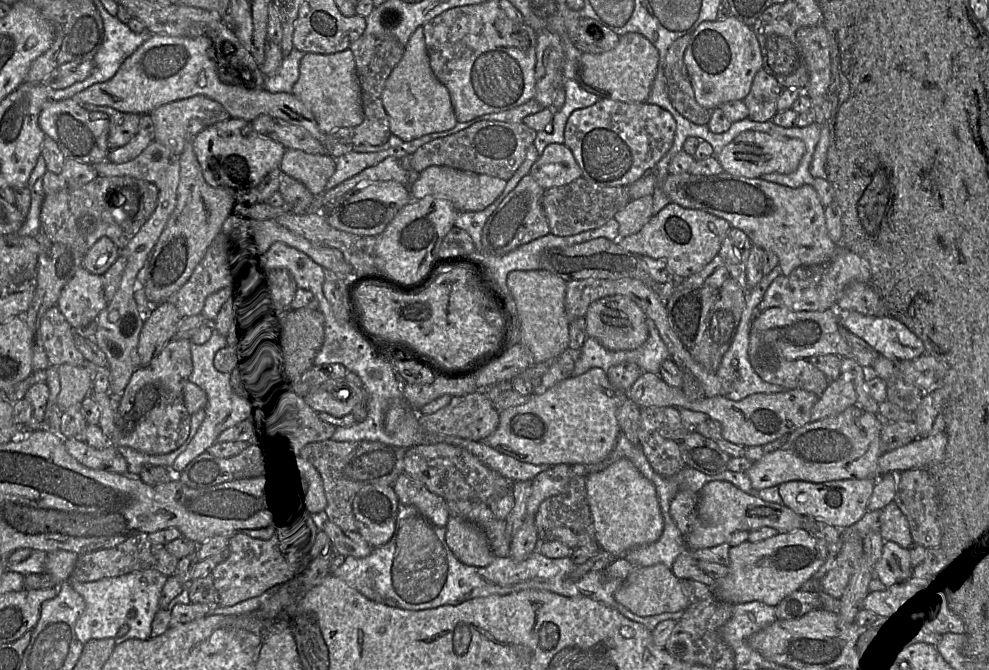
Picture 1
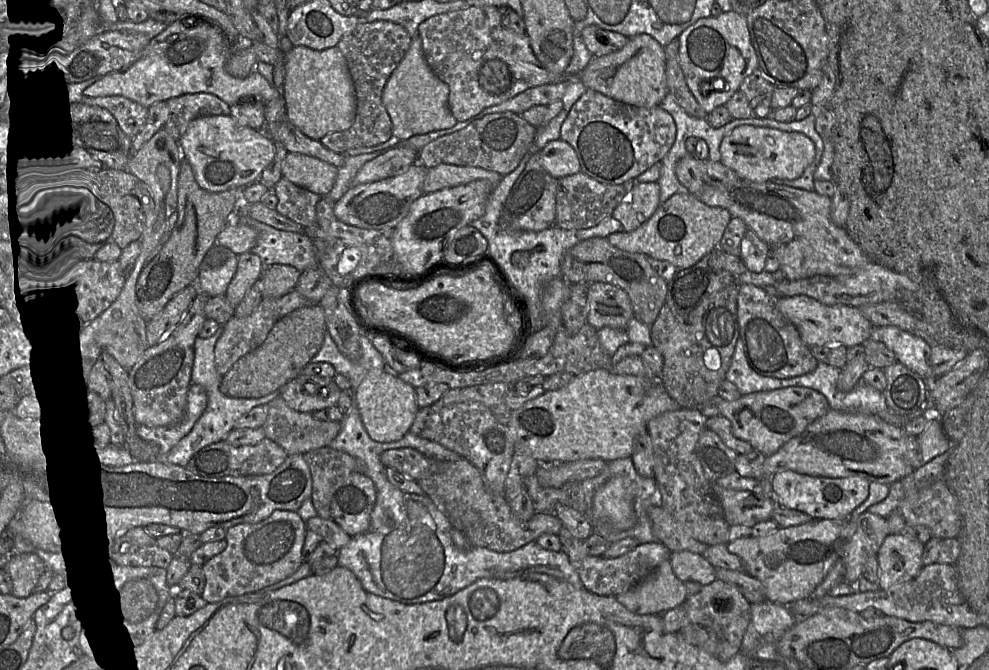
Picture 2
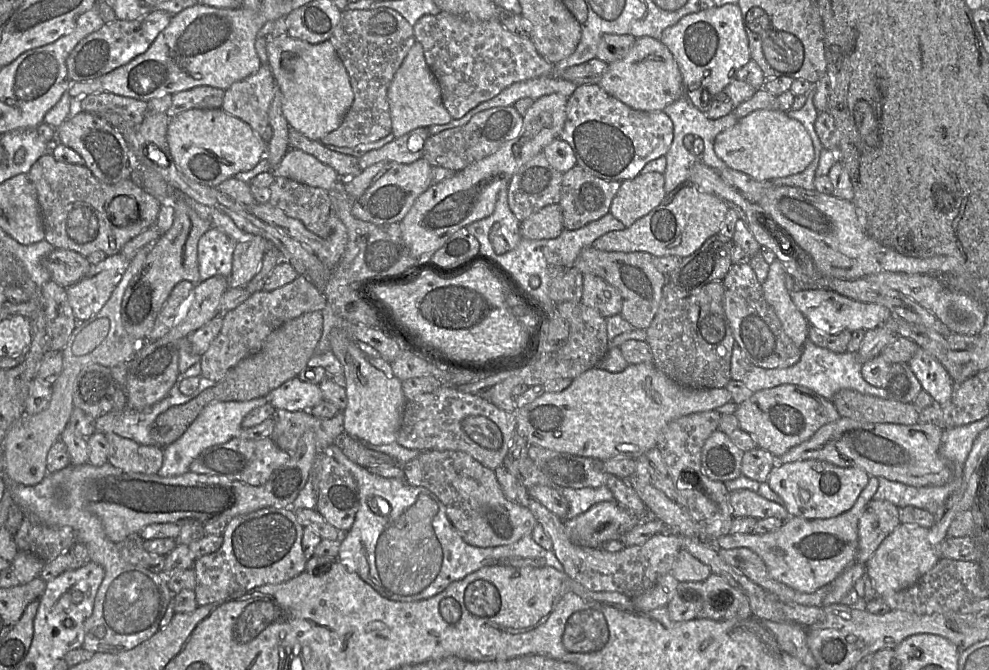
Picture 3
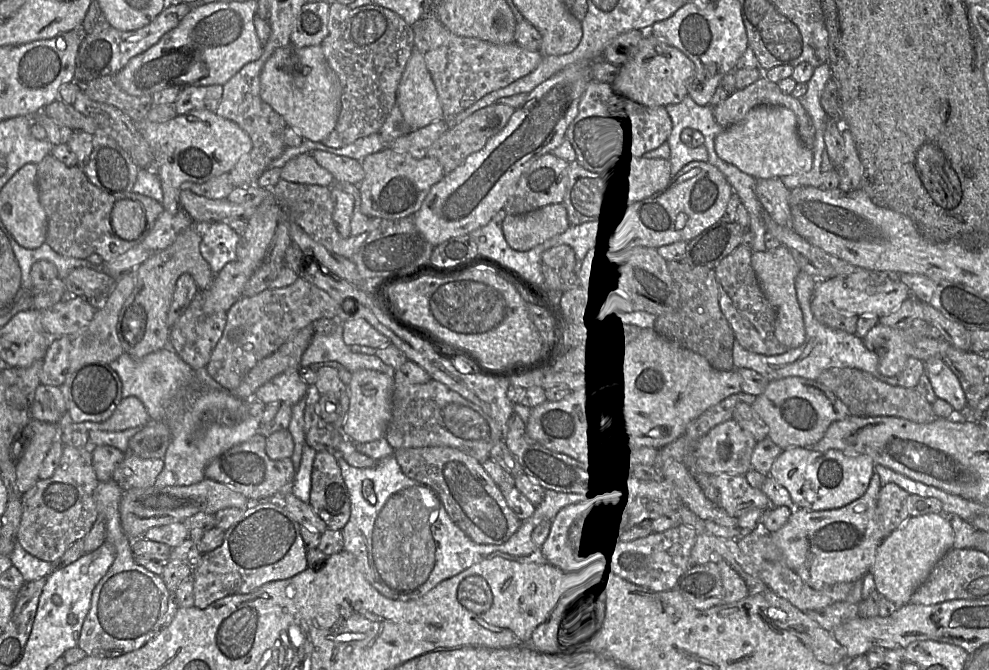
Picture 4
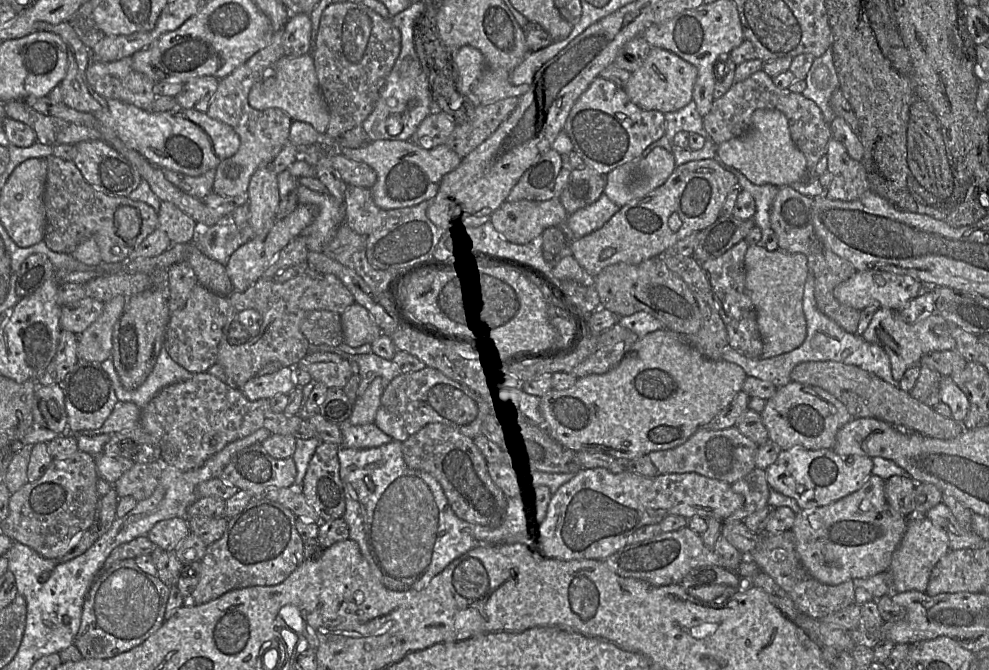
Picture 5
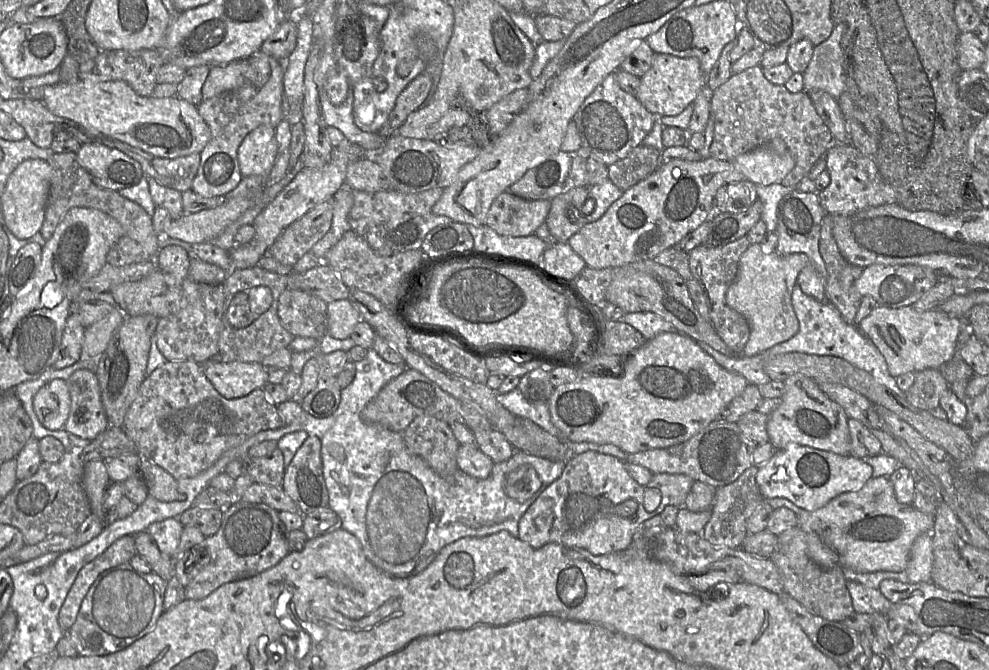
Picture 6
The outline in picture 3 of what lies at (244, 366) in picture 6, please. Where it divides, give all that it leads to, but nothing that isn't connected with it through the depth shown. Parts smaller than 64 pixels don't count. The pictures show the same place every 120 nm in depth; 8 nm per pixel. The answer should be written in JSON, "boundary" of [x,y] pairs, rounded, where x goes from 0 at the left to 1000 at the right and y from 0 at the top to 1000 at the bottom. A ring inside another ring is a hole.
{"boundary":[[[299,561],[275,582],[268,594],[278,610],[313,613],[328,597],[323,575],[305,569]]]}

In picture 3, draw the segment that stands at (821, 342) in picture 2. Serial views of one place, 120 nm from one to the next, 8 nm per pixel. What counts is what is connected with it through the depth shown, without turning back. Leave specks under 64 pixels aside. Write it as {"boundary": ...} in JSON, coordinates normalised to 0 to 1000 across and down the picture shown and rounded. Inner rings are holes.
{"boundary":[[[838,431],[800,434],[799,440],[818,485],[835,499],[846,499],[854,493],[861,497],[871,491],[878,494],[903,473],[900,463],[890,454],[866,449]]]}

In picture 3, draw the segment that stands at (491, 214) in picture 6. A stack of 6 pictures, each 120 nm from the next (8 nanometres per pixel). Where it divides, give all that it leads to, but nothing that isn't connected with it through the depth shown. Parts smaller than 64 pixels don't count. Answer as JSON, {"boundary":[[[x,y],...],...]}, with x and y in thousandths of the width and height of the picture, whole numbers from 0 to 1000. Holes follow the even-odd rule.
{"boundary":[[[566,304],[551,307],[526,333],[527,352],[537,358],[563,355],[569,342]]]}

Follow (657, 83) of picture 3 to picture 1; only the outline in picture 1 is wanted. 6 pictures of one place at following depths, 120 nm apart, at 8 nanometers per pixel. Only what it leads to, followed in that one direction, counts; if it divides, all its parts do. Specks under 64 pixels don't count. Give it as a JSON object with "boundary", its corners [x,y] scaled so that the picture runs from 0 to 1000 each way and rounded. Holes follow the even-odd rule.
{"boundary":[[[635,49],[627,55],[625,66],[617,76],[599,81],[588,79],[581,119],[585,128],[604,142],[632,154],[652,154],[664,109],[666,79],[662,69],[647,49]]]}

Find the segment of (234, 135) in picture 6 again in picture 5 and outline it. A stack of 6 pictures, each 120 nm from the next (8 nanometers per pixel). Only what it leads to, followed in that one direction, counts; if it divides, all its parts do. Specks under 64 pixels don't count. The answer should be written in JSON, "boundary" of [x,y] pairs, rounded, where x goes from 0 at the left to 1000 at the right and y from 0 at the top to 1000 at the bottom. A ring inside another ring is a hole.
{"boundary":[[[287,42],[277,48],[268,72],[259,78],[231,113],[222,118],[210,164],[207,167],[212,176],[234,188],[243,207],[240,227],[223,240],[217,252],[214,285],[218,290],[226,293],[250,290],[253,267],[258,255],[266,249],[273,249],[274,242],[292,210],[295,179],[289,167],[282,161],[259,164],[251,152],[251,142],[256,125],[266,116],[277,113],[277,97],[287,84],[286,52]]]}

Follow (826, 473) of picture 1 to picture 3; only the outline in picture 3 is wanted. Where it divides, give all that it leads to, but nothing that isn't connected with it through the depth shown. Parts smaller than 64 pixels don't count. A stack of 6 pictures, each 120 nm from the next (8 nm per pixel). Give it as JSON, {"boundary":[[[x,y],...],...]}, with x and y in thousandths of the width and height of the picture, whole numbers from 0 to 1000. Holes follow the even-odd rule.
{"boundary":[[[850,622],[827,640],[812,661],[800,669],[786,691],[815,687],[837,690],[847,697],[874,701],[880,712],[893,712],[920,725],[951,725],[964,713],[962,696],[951,682],[950,667],[956,640],[950,633],[885,633]]]}

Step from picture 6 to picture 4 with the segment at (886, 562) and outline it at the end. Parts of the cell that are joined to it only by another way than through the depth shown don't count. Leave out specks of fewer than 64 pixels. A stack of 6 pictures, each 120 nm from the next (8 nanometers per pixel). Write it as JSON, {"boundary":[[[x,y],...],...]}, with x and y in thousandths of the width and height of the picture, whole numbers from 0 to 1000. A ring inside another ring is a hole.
{"boundary":[[[884,706],[876,734],[861,751],[833,763],[804,760],[793,785],[779,797],[797,846],[817,875],[831,881],[846,870],[863,870],[880,854],[887,819],[894,806],[886,769],[891,728],[890,710]]]}

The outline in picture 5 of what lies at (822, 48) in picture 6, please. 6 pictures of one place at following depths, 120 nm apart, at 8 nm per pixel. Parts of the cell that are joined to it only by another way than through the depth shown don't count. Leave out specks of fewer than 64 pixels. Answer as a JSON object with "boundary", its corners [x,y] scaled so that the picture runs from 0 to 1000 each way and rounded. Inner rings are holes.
{"boundary":[[[840,70],[832,82],[823,87],[813,119],[815,130],[811,140],[825,154],[832,178],[839,185],[845,173],[839,157],[839,145],[848,131]]]}

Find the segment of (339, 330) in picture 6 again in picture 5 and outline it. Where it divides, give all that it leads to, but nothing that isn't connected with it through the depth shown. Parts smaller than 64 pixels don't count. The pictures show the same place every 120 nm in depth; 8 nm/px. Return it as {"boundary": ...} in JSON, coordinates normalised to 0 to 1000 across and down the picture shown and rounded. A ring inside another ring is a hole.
{"boundary":[[[359,451],[344,469],[344,479],[347,509],[354,518],[375,513],[386,499],[370,460]]]}

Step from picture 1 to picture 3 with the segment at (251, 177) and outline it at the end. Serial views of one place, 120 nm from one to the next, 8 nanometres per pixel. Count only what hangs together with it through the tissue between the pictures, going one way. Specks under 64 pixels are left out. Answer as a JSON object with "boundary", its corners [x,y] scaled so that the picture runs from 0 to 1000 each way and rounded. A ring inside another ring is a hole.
{"boundary":[[[193,163],[171,178],[169,212],[181,254],[194,270],[219,279],[242,258],[256,252],[269,233],[271,215],[247,181],[224,163]]]}

